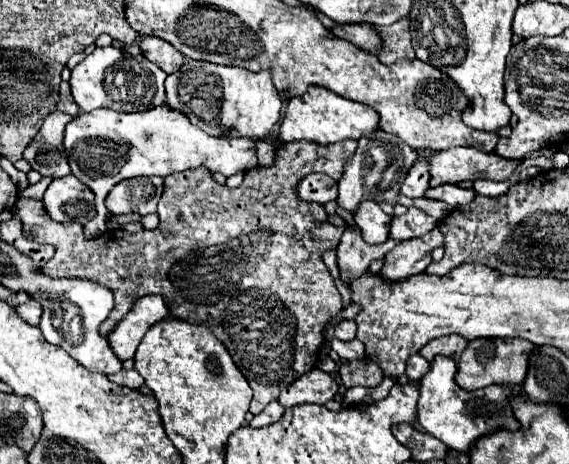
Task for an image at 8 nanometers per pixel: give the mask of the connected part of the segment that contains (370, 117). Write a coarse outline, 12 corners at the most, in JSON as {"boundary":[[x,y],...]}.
{"boundary":[[311,87],[289,101],[277,141],[327,145],[379,129],[363,103]]}

